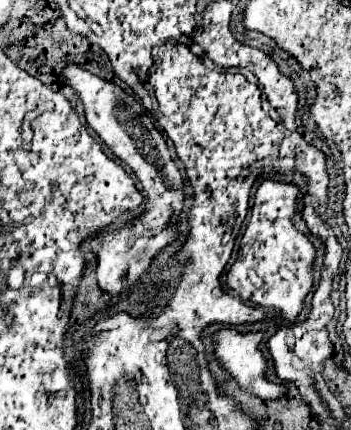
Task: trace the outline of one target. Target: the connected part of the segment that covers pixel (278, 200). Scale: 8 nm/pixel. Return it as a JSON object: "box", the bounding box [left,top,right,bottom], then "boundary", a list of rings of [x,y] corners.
{"box":[227,181,315,321],"boundary":[[[263,181],[253,201],[251,221],[241,239],[239,257],[227,273],[227,285],[239,293],[241,299],[253,301],[263,307],[275,307],[285,321],[295,321],[303,299],[313,285],[313,259],[315,247],[291,223],[295,215],[295,199],[299,189],[295,185]]]}

